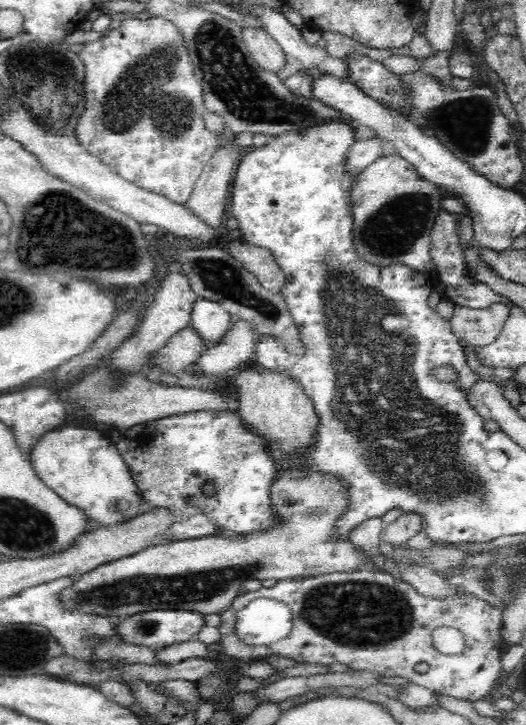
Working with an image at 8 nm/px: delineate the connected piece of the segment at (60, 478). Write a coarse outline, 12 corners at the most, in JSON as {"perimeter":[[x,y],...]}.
{"perimeter":[[94,427],[46,430],[37,477],[107,527],[142,508],[122,457]]}

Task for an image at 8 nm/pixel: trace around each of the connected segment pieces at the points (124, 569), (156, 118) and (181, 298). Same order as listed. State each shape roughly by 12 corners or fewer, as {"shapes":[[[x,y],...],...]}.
{"shapes":[[[282,475],[279,529],[145,546],[63,594],[125,619],[225,616],[252,578],[355,570],[338,485]],[[123,20],[76,53],[75,136],[186,205],[217,148],[176,27]],[[183,270],[159,282],[117,366],[142,366],[191,324],[197,294]]]}

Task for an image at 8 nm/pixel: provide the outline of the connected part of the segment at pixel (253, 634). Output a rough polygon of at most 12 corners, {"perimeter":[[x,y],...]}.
{"perimeter":[[260,599],[240,614],[240,637],[250,645],[286,637],[289,612]]}

